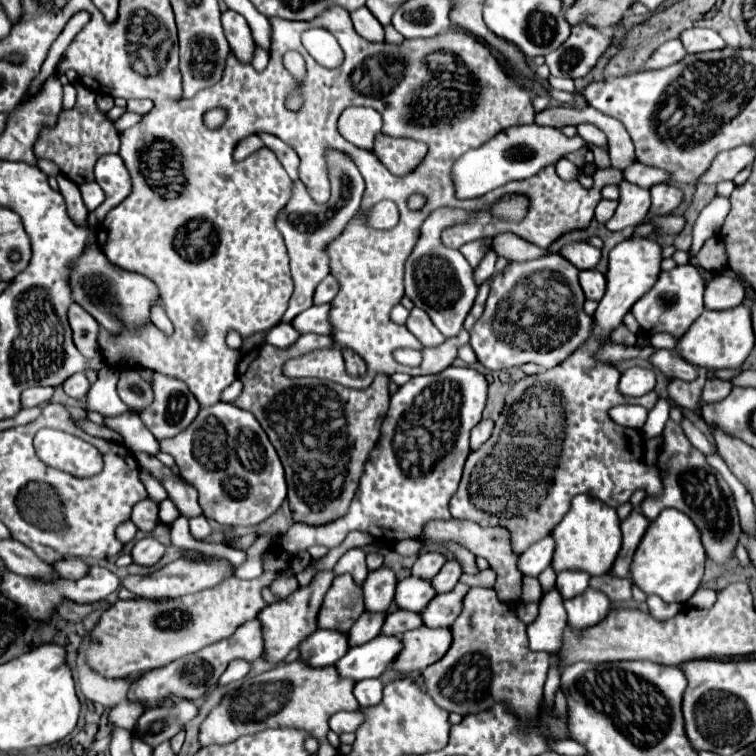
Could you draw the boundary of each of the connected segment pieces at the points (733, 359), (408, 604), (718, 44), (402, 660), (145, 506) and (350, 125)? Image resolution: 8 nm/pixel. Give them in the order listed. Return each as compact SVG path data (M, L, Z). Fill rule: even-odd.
M744 306L732 310L704 310L702 316L692 324L692 328L676 342L676 352L690 364L702 366L706 370L718 368L740 368L754 348L754 332L750 322L750 312Z
M410 576L410 578L404 578L402 582L398 582L394 602L398 604L400 610L422 612L434 596L436 596L436 592L430 586L430 580Z
M690 28L680 34L680 42L686 48L688 54L698 54L706 50L718 50L724 48L726 42L720 38L718 32L710 28Z
M420 626L418 630L410 630L402 634L402 652L394 658L392 668L400 674L422 672L430 664L438 662L444 652L450 648L452 634L448 628L426 628Z
M142 500L134 506L132 518L130 518L138 530L142 532L152 532L154 526L160 522L158 520L158 504L152 500Z
M352 106L340 114L338 130L348 142L370 150L376 134L382 130L382 116L374 108Z

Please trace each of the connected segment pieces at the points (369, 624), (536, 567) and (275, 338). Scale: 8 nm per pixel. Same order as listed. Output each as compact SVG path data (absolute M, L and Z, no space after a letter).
M364 612L354 622L354 626L348 632L348 644L350 644L350 648L362 646L362 644L370 642L372 638L376 638L378 632L380 632L380 628L382 628L382 622L384 622L384 614L368 614L368 612Z
M546 536L544 540L530 546L520 558L518 558L518 570L524 576L538 576L544 568L550 566L554 554L554 540L552 536Z
M278 324L268 332L266 342L276 348L290 348L298 340L298 336L300 334L294 328L290 328L290 324Z

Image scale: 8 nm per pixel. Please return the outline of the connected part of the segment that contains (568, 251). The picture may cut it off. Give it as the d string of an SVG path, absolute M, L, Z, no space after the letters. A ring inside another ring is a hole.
M570 242L570 244L562 246L560 254L566 260L570 260L578 270L590 270L600 260L600 250L590 246L588 242Z

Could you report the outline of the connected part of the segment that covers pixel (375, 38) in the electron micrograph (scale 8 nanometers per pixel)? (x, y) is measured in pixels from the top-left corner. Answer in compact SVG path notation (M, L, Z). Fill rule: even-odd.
M358 8L352 16L352 22L354 22L354 30L366 38L368 42L384 42L384 26L378 22L378 18L366 8Z

